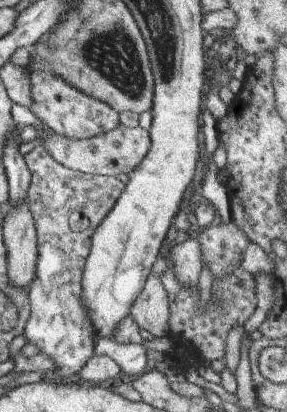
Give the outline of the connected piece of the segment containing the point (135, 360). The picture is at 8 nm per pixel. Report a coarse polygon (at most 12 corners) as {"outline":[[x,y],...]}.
{"outline":[[96,339],[93,355],[108,356],[134,379],[145,371],[138,343]]}

